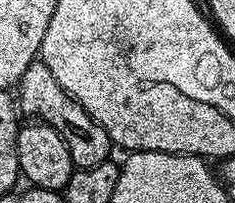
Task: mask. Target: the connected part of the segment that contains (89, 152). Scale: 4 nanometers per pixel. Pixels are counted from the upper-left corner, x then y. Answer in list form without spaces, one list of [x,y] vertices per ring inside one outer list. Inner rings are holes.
[[[42,60],[29,64],[18,82],[17,92],[18,109],[22,113],[24,110],[28,119],[44,122],[46,126],[53,128],[53,132],[57,132],[57,136],[61,136],[61,140],[65,140],[71,162],[76,168],[97,168],[97,164],[112,157],[113,144],[105,128],[101,128],[101,124],[97,124],[93,116],[89,116],[89,112],[85,112],[85,108],[81,108],[81,104],[77,104],[77,100],[73,100],[73,96],[69,96],[65,88],[61,88],[61,84],[57,84],[57,76],[49,72]]]

